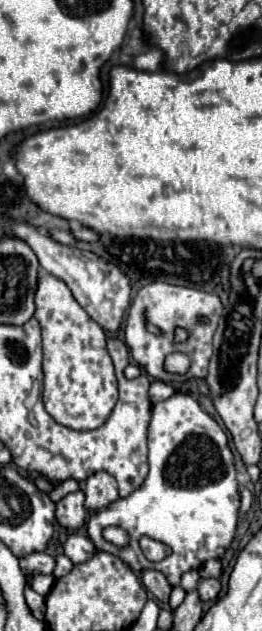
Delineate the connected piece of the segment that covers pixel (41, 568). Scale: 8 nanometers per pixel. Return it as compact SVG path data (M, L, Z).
M43 552L27 554L27 556L19 558L19 566L21 566L25 578L31 578L35 574L51 574L53 572L53 556L43 554Z

